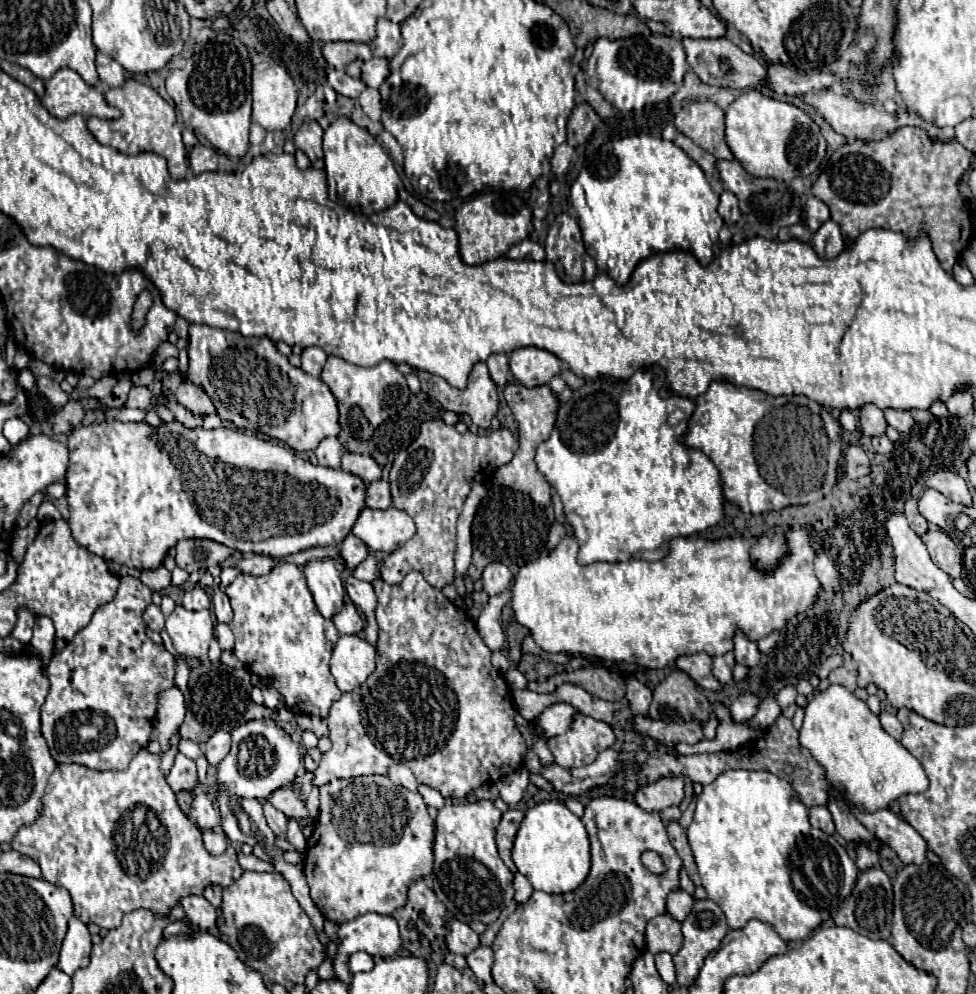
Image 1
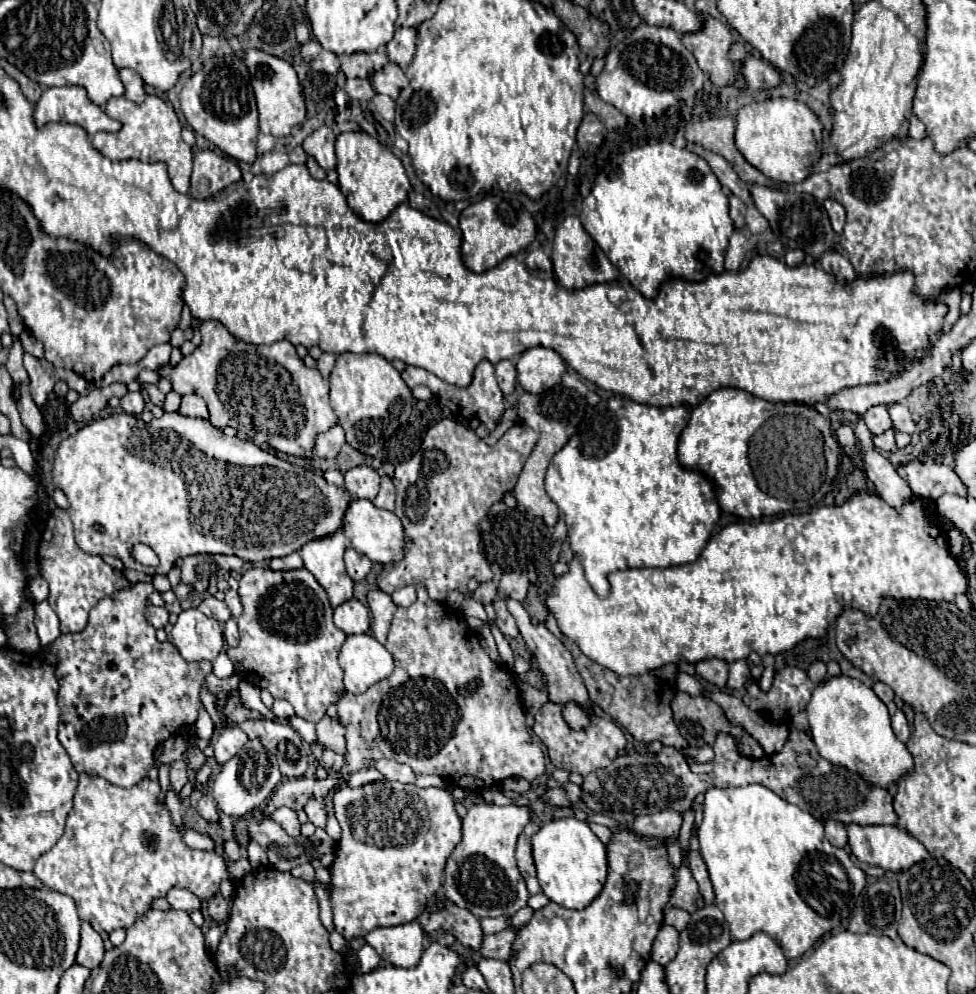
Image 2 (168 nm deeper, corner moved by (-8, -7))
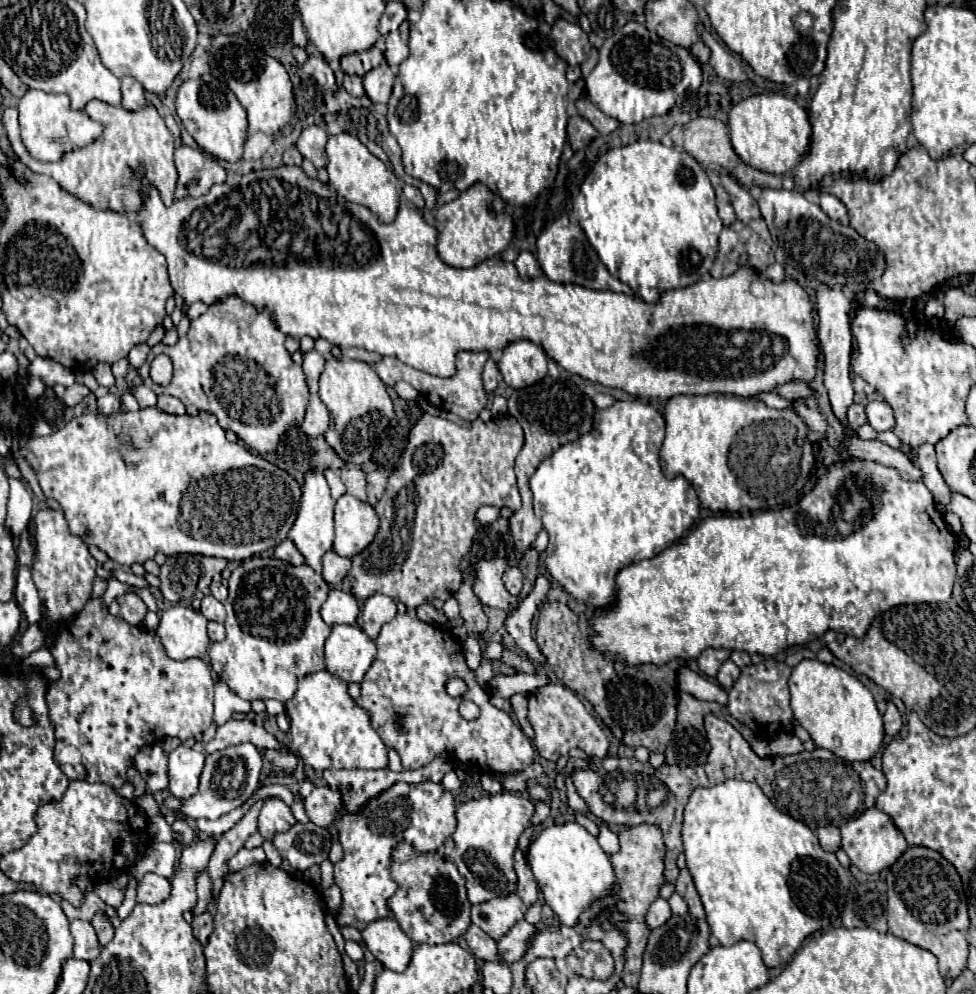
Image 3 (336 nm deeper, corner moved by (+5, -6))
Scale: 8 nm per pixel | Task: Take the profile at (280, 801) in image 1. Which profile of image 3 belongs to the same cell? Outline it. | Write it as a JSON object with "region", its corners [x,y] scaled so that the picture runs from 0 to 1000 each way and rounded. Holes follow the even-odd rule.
{"region":[[[324,791],[320,799],[311,805],[311,811],[318,827],[336,833],[352,815],[352,803],[348,795],[340,795],[338,791]]]}

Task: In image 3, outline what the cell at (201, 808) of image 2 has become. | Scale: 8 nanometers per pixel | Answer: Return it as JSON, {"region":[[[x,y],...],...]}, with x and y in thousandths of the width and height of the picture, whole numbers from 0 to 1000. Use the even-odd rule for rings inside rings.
{"region":[[[182,751],[172,759],[172,795],[182,803],[193,803],[203,795],[203,785],[209,773],[209,759]]]}

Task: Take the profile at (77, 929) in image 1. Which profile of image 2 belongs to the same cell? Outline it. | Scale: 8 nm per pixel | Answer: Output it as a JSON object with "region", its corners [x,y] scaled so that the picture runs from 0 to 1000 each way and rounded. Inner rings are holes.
{"region":[[[83,929],[83,949],[81,949],[81,957],[79,957],[79,971],[97,975],[101,973],[103,965],[106,965],[106,947],[101,943],[101,939],[91,931],[91,929]]]}

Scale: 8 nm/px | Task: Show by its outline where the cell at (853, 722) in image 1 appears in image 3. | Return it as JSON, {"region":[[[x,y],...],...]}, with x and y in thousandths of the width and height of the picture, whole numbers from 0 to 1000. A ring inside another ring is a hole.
{"region":[[[822,664],[809,678],[809,710],[836,751],[873,765],[891,765],[906,744],[904,720],[893,696],[873,678],[840,664]]]}

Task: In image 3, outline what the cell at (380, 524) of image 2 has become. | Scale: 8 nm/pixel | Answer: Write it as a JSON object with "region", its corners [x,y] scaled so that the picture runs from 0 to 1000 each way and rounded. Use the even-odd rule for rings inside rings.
{"region":[[[359,497],[346,501],[342,511],[340,553],[352,561],[371,555],[387,535],[387,519],[377,505]]]}

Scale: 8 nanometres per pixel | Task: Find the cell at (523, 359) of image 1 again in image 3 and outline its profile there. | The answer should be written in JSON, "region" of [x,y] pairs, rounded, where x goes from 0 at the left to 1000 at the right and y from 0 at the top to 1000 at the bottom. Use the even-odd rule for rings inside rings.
{"region":[[[531,342],[531,344],[523,344],[516,350],[510,370],[520,388],[537,390],[553,384],[553,380],[561,376],[559,364],[561,358],[555,352],[555,348],[543,342]]]}

